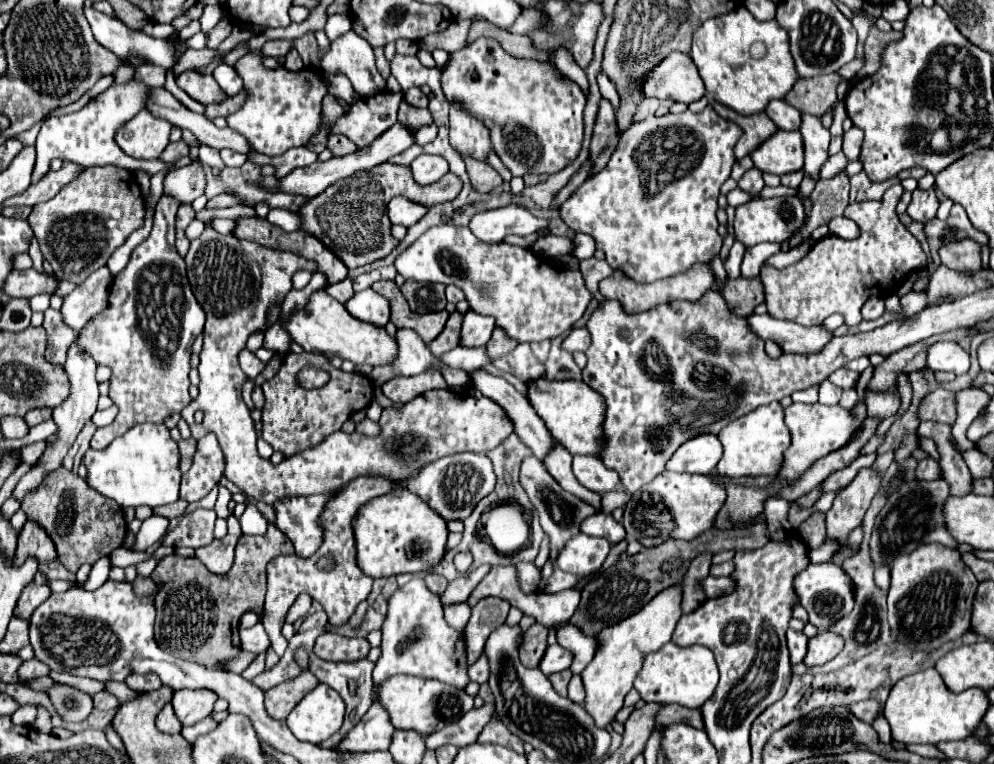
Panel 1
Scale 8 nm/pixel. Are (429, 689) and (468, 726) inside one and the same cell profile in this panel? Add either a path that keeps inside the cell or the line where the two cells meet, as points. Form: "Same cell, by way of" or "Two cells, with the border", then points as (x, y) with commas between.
Two cells, with the border (425, 737), (442, 730), (447, 725), (456, 724), (473, 707)

